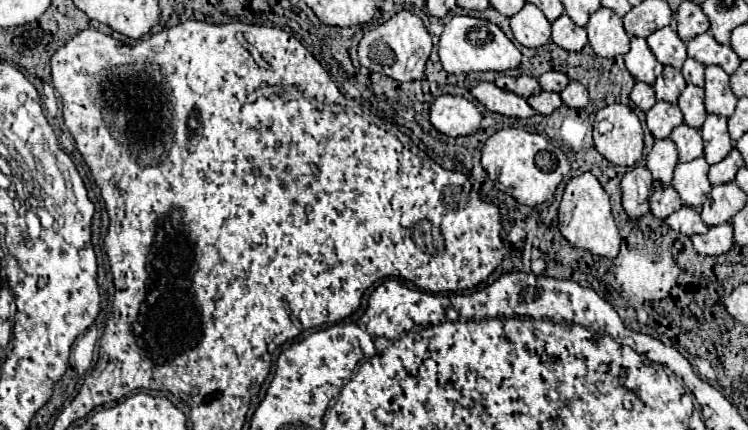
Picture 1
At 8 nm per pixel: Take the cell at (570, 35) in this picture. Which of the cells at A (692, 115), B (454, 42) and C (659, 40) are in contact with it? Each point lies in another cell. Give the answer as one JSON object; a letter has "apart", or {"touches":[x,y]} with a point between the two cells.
{"A":"apart","B":"apart","C":"apart"}

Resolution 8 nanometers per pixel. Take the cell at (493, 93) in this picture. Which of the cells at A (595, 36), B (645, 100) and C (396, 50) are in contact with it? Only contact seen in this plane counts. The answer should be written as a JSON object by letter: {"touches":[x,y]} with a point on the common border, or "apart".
{"A":"apart","B":"apart","C":"apart"}

